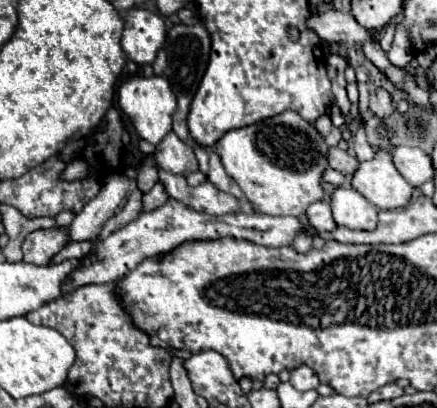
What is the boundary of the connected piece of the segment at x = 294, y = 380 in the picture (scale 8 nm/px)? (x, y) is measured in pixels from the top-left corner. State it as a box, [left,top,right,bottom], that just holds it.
[290,366,318,390]

